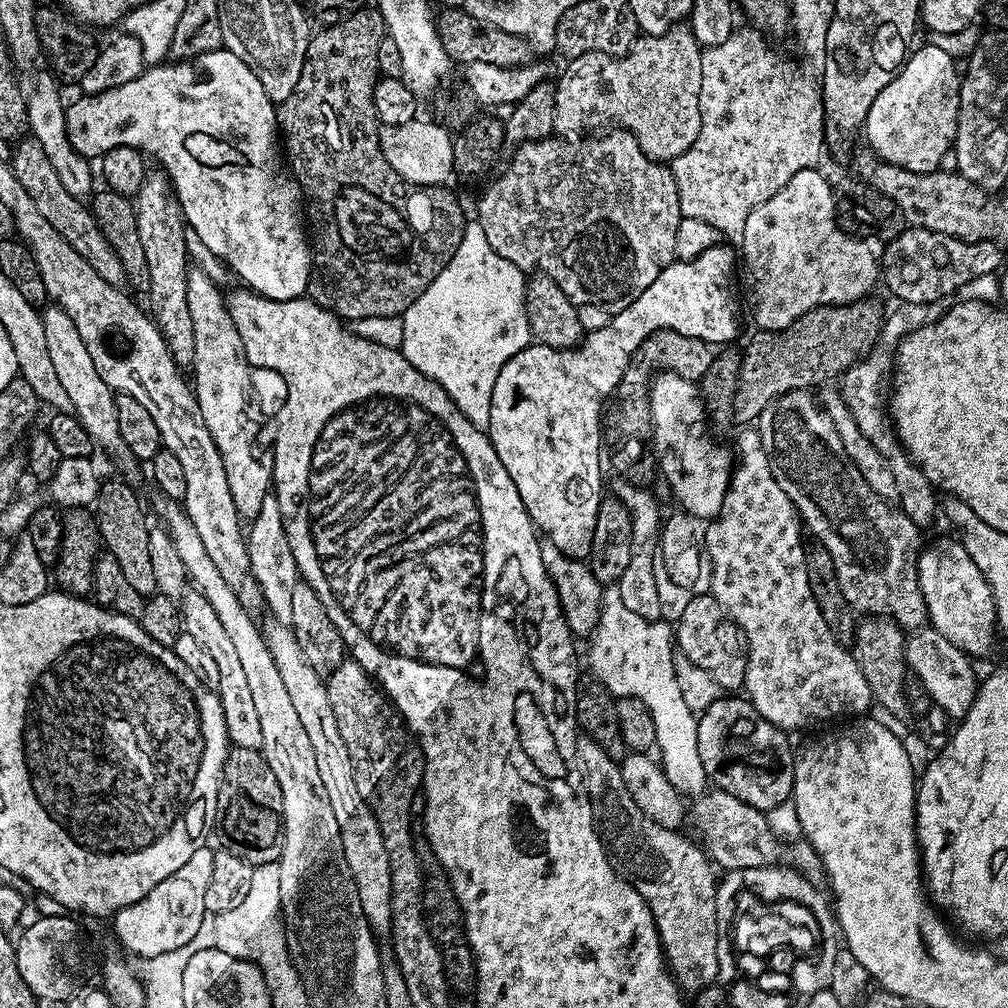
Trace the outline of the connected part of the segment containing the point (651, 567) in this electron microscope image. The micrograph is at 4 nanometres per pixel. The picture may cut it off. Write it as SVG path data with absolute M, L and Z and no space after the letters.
M620 478L616 484L615 499L622 501L626 510L632 516L632 553L630 566L622 574L618 582L618 599L624 603L626 610L649 618L660 614L660 584L656 581L656 566L658 570L658 549L662 527L662 515L656 500L648 488L639 488L637 484L629 484L627 479Z

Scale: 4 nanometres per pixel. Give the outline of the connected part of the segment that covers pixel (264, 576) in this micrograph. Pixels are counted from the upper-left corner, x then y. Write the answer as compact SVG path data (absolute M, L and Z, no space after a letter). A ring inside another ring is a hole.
M266 504L251 521L246 536L250 571L257 582L261 599L265 600L271 617L282 624L291 625L293 618L293 592L300 580L300 568L293 554L286 522L274 504Z

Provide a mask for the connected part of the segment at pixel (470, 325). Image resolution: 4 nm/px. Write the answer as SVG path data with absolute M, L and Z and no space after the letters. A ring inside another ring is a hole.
M470 222L465 225L460 245L450 262L402 314L400 351L451 399L458 399L467 388L458 400L458 407L473 425L487 425L492 388L501 366L508 361L505 356L496 357L494 350L490 350L490 346L494 348L488 336L490 308L494 308L500 298L524 298L525 287L525 273L494 252L480 223Z

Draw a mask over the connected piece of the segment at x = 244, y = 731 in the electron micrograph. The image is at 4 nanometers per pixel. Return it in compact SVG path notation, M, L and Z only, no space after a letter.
M198 594L197 596L191 604L181 605L180 613L183 629L188 636L194 638L210 654L214 666L218 669L218 682L214 685L214 688L220 699L220 705L223 706L229 741L233 745L238 744L244 747L244 750L252 750L248 748L259 749L262 745L260 722L256 709L254 709L254 702L251 700L251 691L249 691L247 677L245 677L239 655L228 633L218 620L213 606L204 595Z

